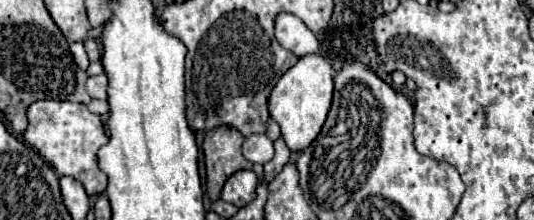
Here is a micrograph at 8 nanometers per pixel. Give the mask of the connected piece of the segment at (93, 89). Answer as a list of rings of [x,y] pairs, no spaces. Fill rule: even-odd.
[[[105,73],[95,75],[95,77],[89,77],[87,83],[85,83],[85,91],[87,91],[91,97],[95,97],[95,99],[105,99],[105,87],[107,87]]]

